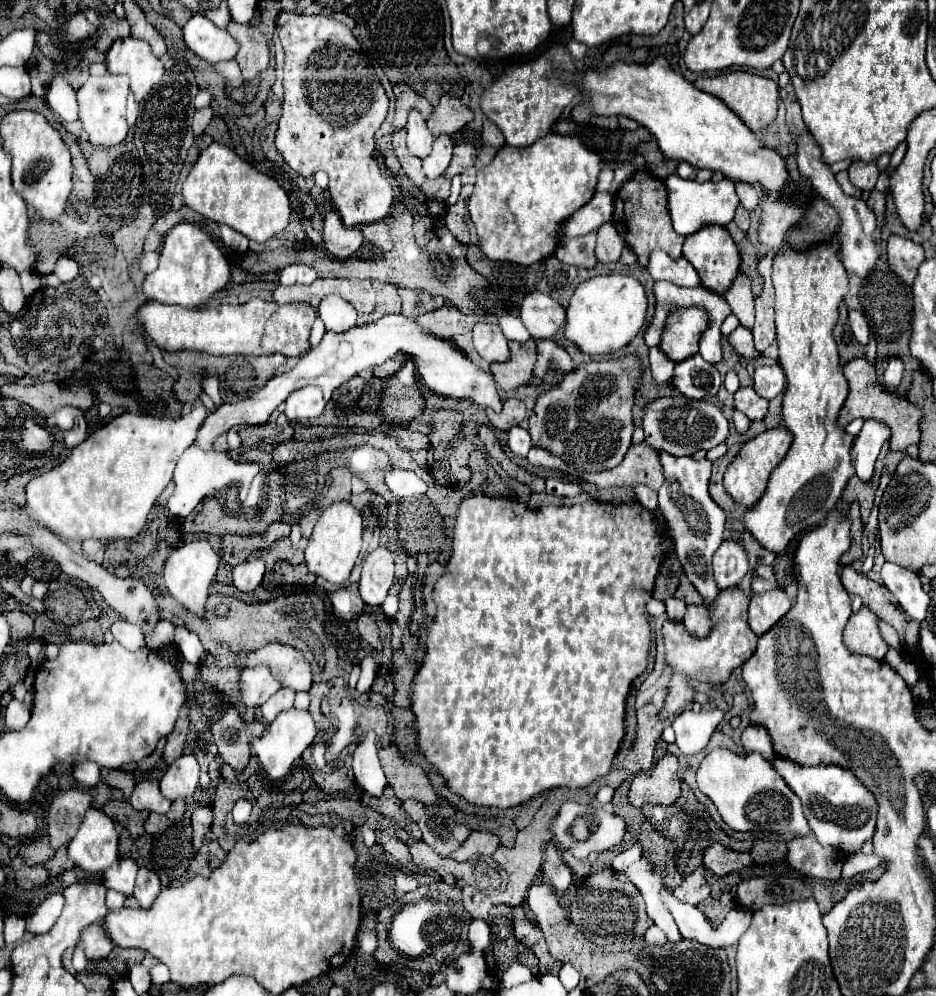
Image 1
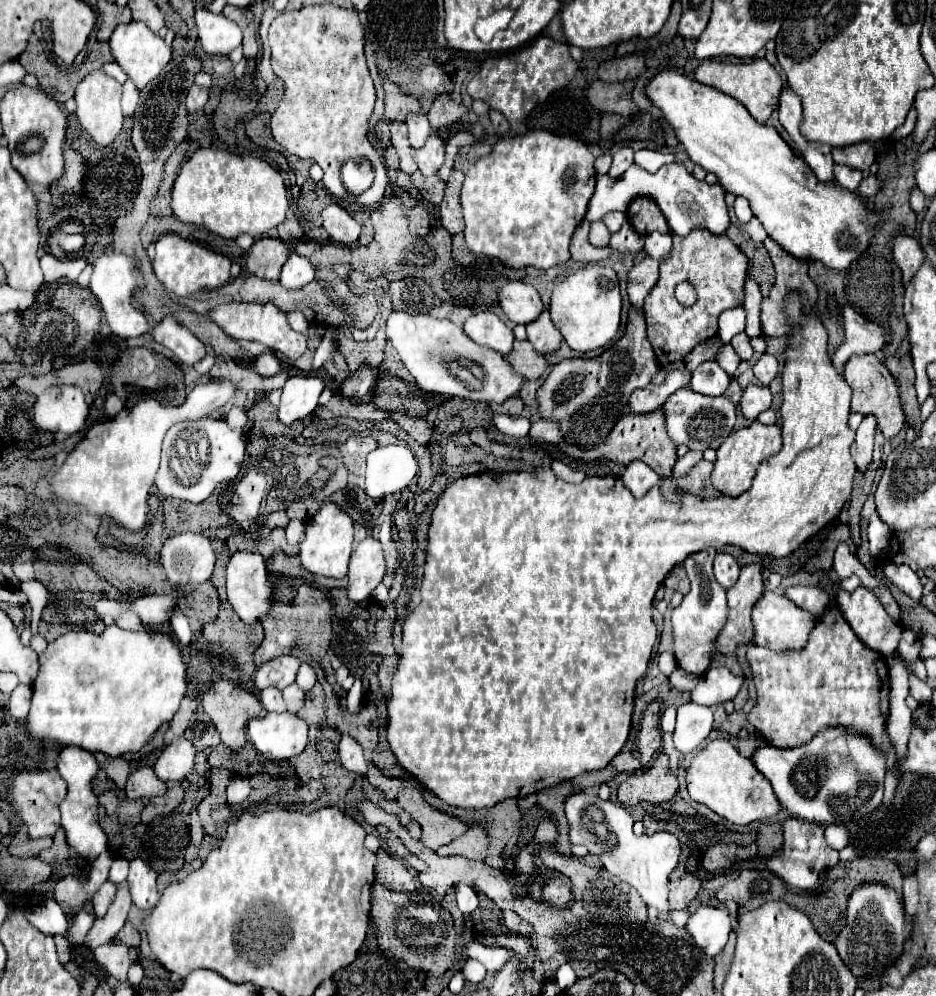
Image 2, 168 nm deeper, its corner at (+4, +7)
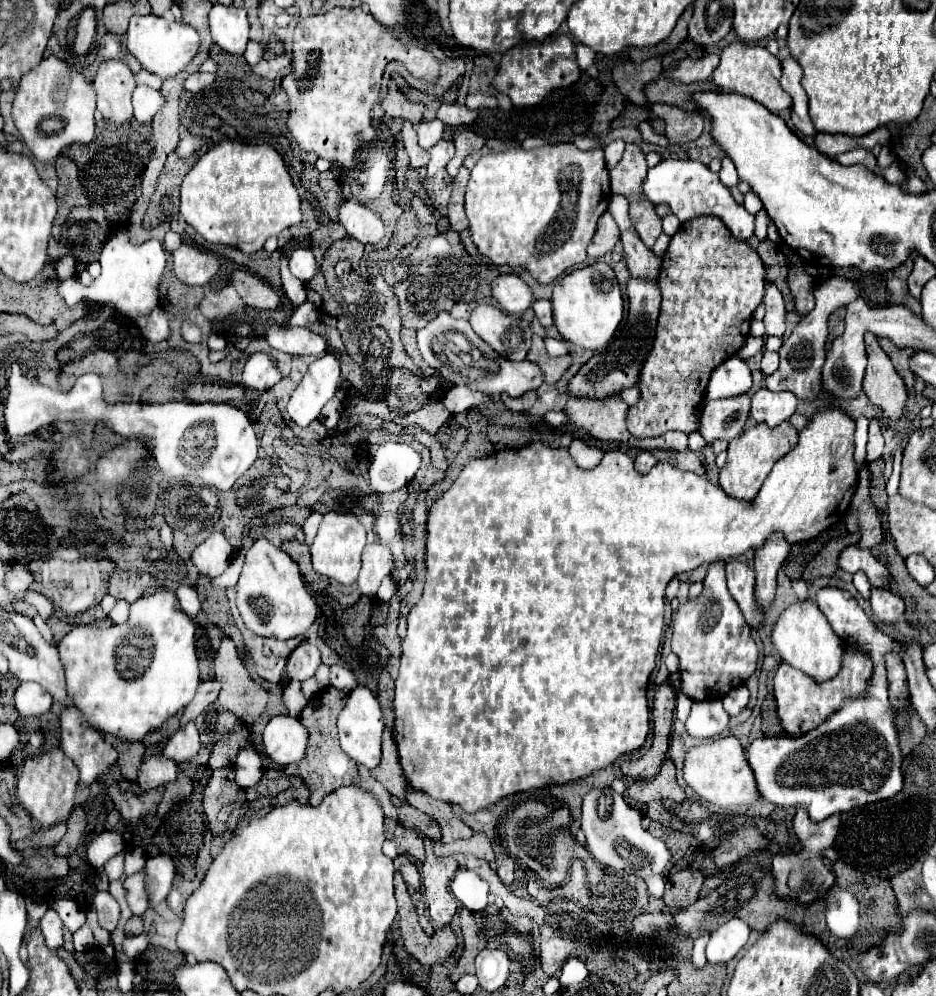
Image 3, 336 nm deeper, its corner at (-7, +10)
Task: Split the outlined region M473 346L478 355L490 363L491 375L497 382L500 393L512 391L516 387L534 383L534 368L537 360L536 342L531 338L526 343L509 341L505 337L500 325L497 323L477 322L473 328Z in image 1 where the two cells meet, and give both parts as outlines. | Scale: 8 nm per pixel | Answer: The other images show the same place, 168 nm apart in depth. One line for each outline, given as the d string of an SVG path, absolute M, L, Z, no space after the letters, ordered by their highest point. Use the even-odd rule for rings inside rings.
M477 322L473 328L473 346L487 363L504 363L511 359L509 340L497 323Z
M531 338L526 343L509 341L511 359L504 363L491 363L490 371L500 393L534 383L534 368L537 360L536 342Z

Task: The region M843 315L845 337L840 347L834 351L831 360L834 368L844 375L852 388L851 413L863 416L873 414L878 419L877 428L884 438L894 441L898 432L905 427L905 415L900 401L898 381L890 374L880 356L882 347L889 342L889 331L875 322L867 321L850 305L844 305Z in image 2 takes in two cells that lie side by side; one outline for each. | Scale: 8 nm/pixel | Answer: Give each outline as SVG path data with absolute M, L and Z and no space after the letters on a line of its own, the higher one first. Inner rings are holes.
M844 305L843 315L845 337L831 357L832 365L839 374L843 374L846 361L850 357L869 353L880 354L882 347L889 342L889 331L875 322L867 321L850 305Z
M869 353L850 357L844 366L843 375L852 388L851 413L863 416L873 414L878 419L877 428L884 438L894 441L898 432L905 427L905 415L900 401L898 381L890 374L880 354Z

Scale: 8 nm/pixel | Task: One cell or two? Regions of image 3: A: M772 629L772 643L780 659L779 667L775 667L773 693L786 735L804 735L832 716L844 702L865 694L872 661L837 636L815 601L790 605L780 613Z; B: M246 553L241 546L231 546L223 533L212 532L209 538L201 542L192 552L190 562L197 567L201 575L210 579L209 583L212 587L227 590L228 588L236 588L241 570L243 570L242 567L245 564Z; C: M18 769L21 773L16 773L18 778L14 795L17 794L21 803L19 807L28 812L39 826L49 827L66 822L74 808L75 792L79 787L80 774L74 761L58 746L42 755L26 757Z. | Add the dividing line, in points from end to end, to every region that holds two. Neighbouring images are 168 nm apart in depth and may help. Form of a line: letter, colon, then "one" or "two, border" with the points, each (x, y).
A: two, border (847, 645), (839, 671), (828, 680), (818, 682), (787, 662), (780, 661)
B: two, border (233, 546), (227, 567), (218, 576), (210, 580)
C: one

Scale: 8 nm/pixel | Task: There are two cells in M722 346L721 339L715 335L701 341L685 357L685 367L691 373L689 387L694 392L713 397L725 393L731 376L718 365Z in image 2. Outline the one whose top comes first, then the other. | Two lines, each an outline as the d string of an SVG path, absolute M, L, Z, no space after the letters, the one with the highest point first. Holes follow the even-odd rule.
M717 335L701 341L701 343L697 344L685 357L685 367L692 373L694 370L697 370L697 366L702 364L702 362L717 361L722 346L723 343Z
M706 361L691 373L689 387L694 392L716 397L724 394L730 383L731 376L718 365L718 361Z

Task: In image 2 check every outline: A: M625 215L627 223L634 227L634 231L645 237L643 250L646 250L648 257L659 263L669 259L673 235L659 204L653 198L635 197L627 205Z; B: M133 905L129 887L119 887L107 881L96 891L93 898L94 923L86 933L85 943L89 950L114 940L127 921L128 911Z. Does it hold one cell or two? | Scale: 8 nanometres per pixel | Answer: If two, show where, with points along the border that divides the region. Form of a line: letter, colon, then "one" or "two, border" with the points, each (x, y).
A: two, border (671, 234), (654, 230), (644, 236)
B: two, border (118, 886), (116, 888), (116, 895), (105, 913), (95, 917)

